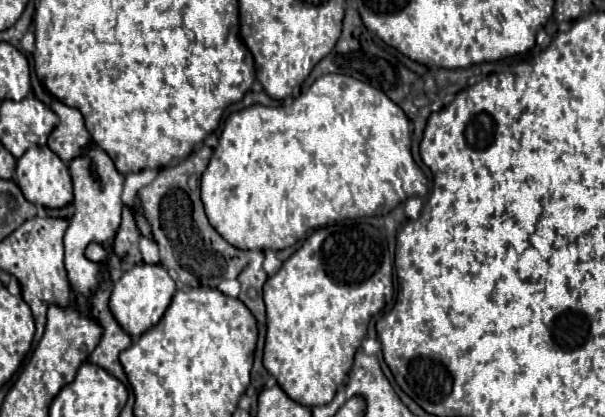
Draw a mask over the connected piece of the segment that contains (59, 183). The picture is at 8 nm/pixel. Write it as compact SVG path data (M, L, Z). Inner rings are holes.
M34 145L18 159L16 183L22 189L24 197L34 205L42 205L42 207L50 207L50 209L62 209L68 203L72 203L72 179L70 179L68 165L50 147Z

